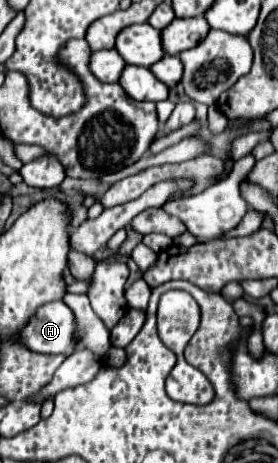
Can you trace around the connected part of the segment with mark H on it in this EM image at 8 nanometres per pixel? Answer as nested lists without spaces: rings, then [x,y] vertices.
[[[64,301],[46,303],[22,329],[20,337],[32,351],[72,355],[78,347],[74,313]]]

